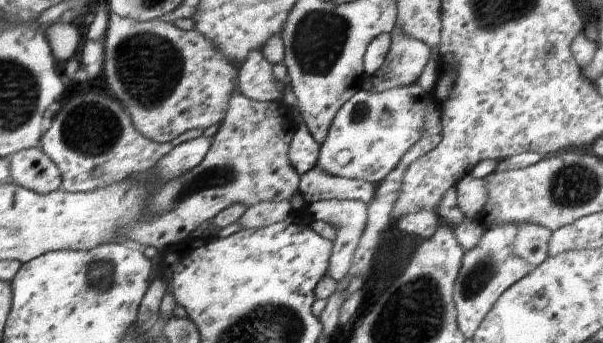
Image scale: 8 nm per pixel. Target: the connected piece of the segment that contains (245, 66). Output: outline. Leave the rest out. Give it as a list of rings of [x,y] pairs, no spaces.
[[[261,51],[252,52],[239,67],[237,81],[240,93],[258,101],[283,99],[285,82],[277,82],[273,78],[272,67]]]

